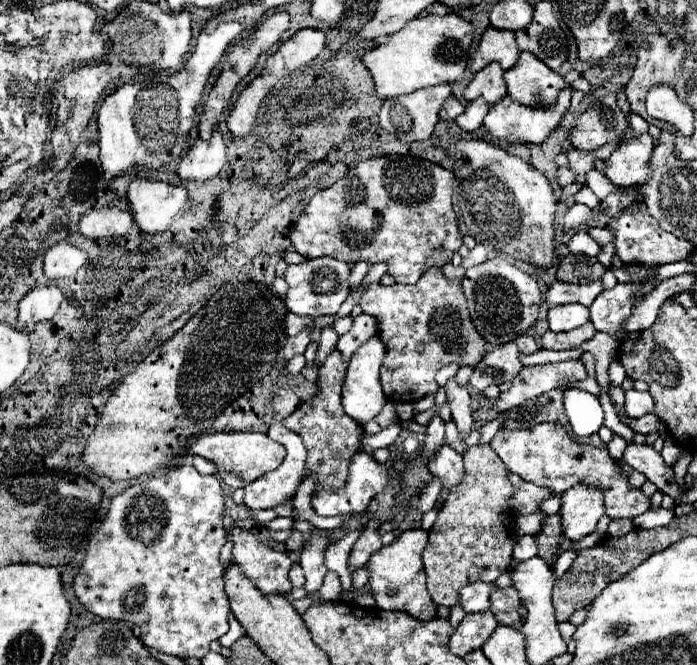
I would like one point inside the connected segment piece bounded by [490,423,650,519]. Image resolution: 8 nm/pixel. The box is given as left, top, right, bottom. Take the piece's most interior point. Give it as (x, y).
(544, 455)

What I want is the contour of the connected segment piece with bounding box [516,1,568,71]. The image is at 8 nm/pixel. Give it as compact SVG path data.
M548 1L534 5L534 19L524 31L516 31L516 41L520 51L530 51L554 71L558 71L568 57L566 33Z

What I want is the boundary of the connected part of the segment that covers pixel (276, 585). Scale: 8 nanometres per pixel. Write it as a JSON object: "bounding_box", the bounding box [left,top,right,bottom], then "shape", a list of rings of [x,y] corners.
{"bounding_box":[232,525,294,593],"shape":[[[234,525],[232,529],[234,549],[232,559],[244,569],[244,575],[256,583],[262,593],[290,593],[288,571],[292,569],[294,561],[286,553],[276,553],[262,545],[254,533],[240,529]]]}

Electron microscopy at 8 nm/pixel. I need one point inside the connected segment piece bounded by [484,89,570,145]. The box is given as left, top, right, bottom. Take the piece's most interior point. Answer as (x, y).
(508, 120)

